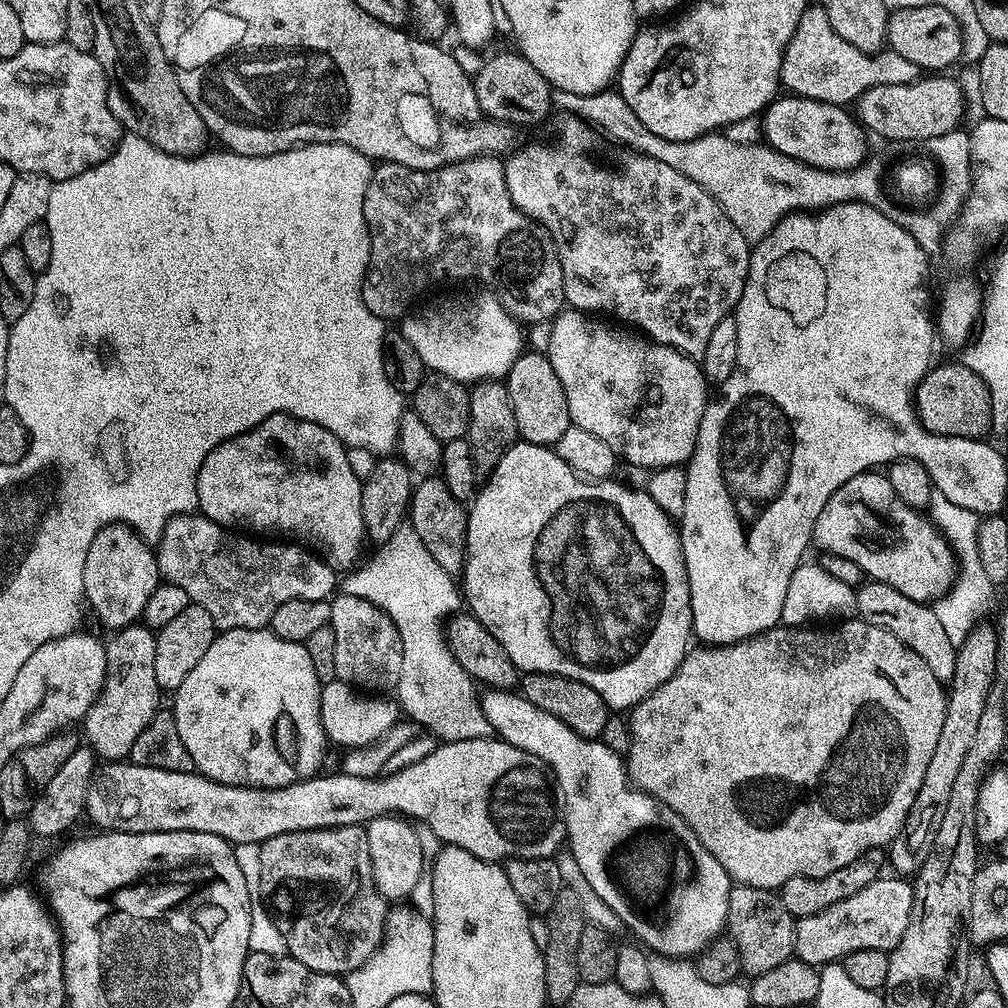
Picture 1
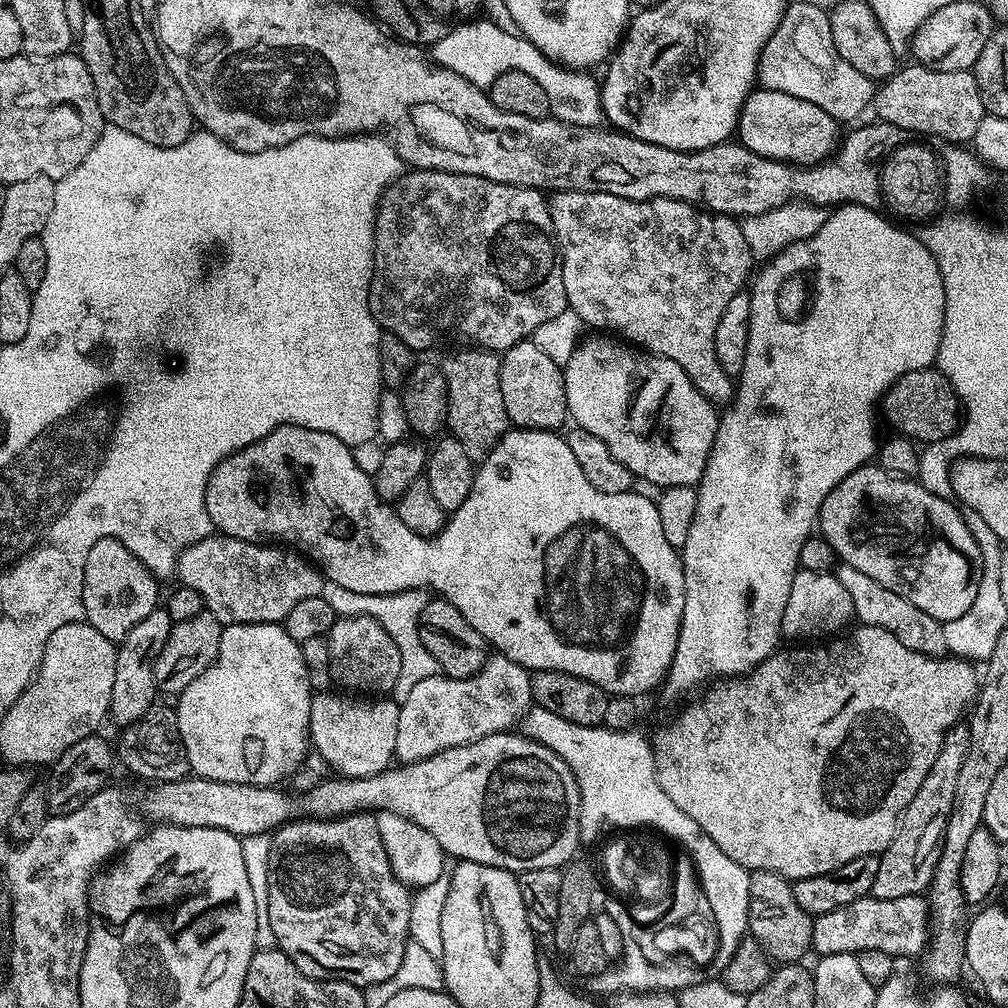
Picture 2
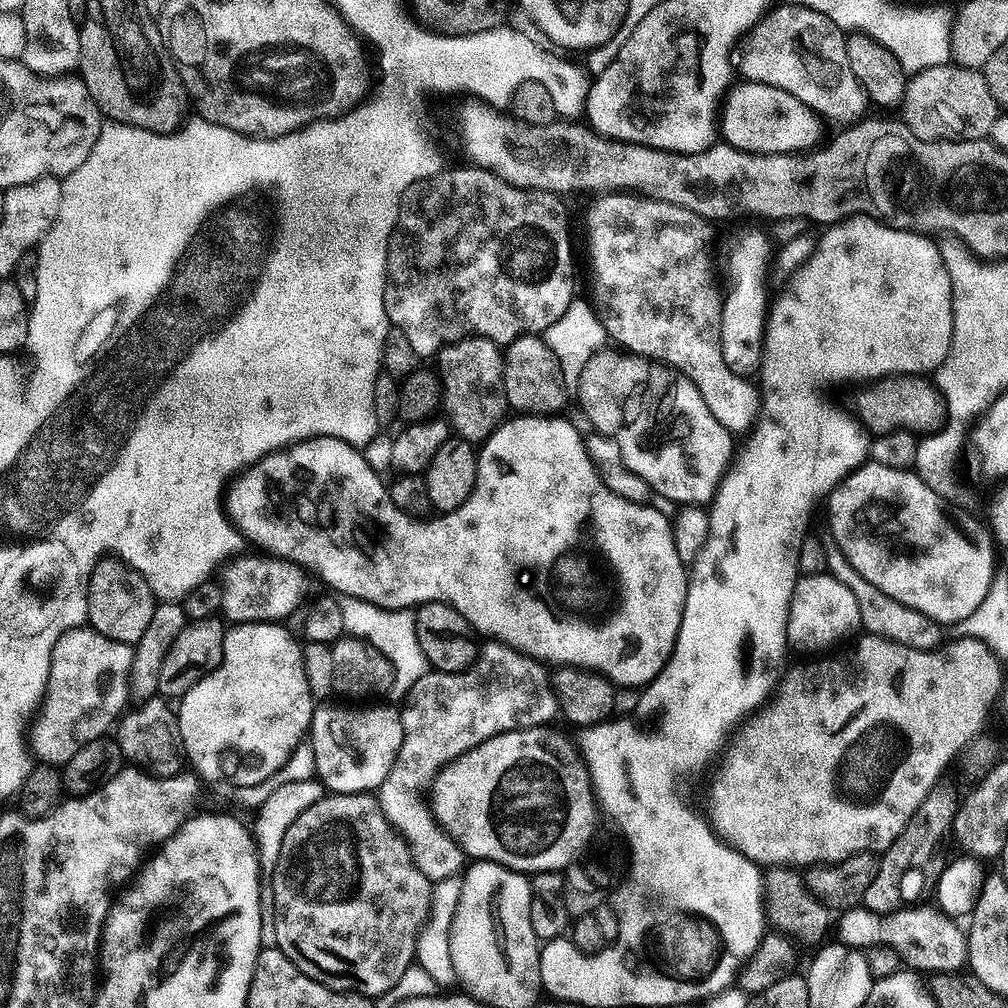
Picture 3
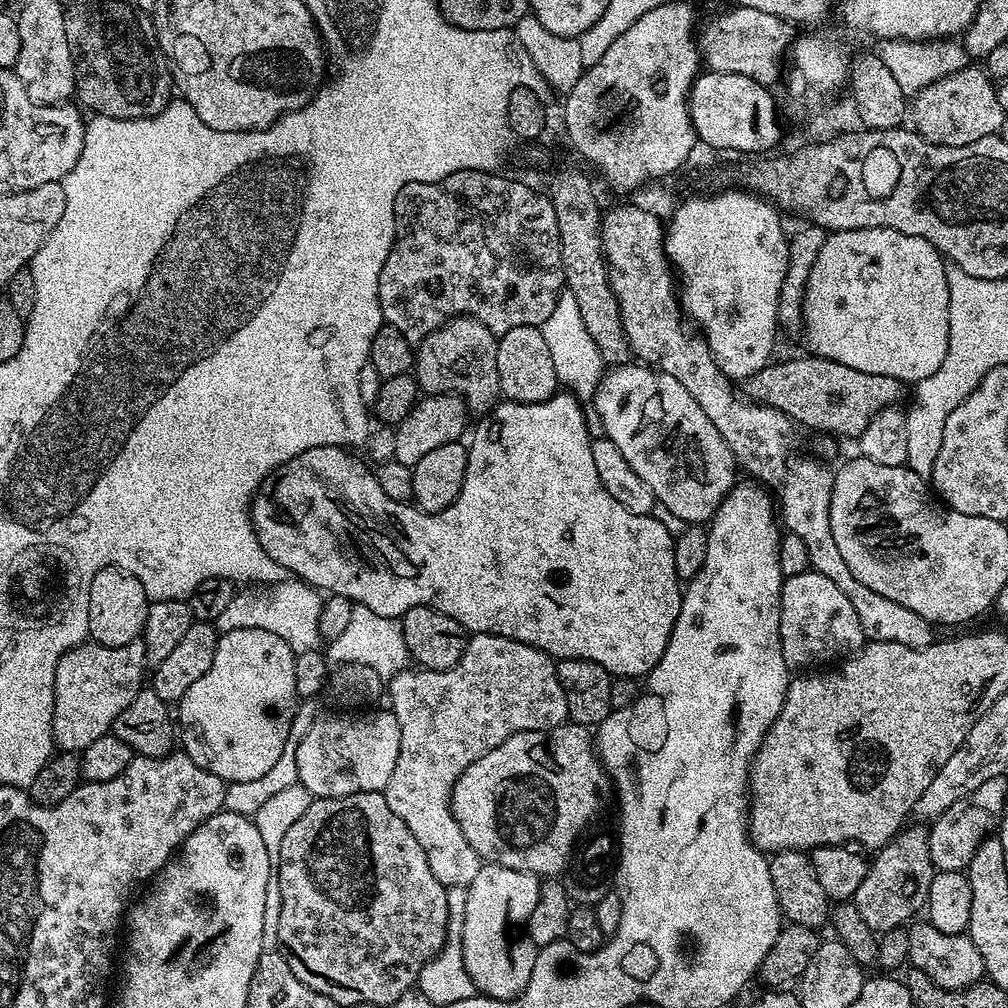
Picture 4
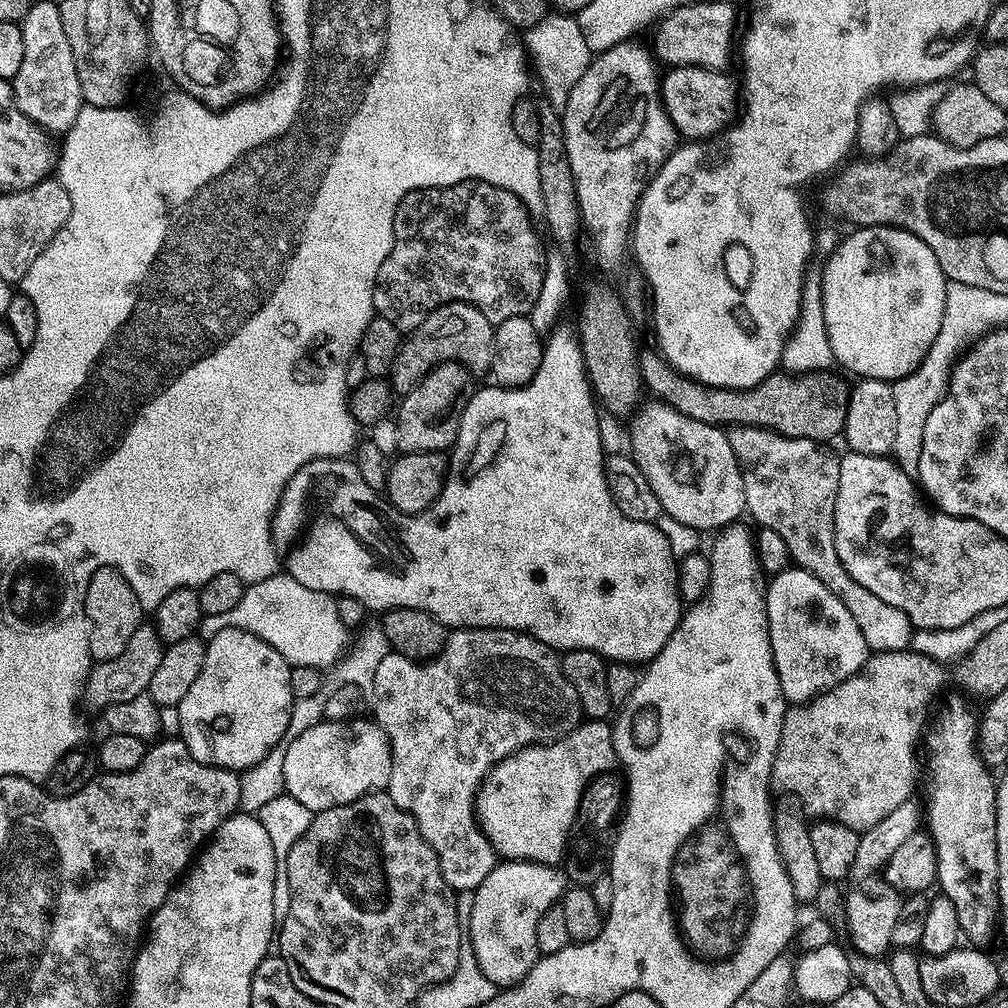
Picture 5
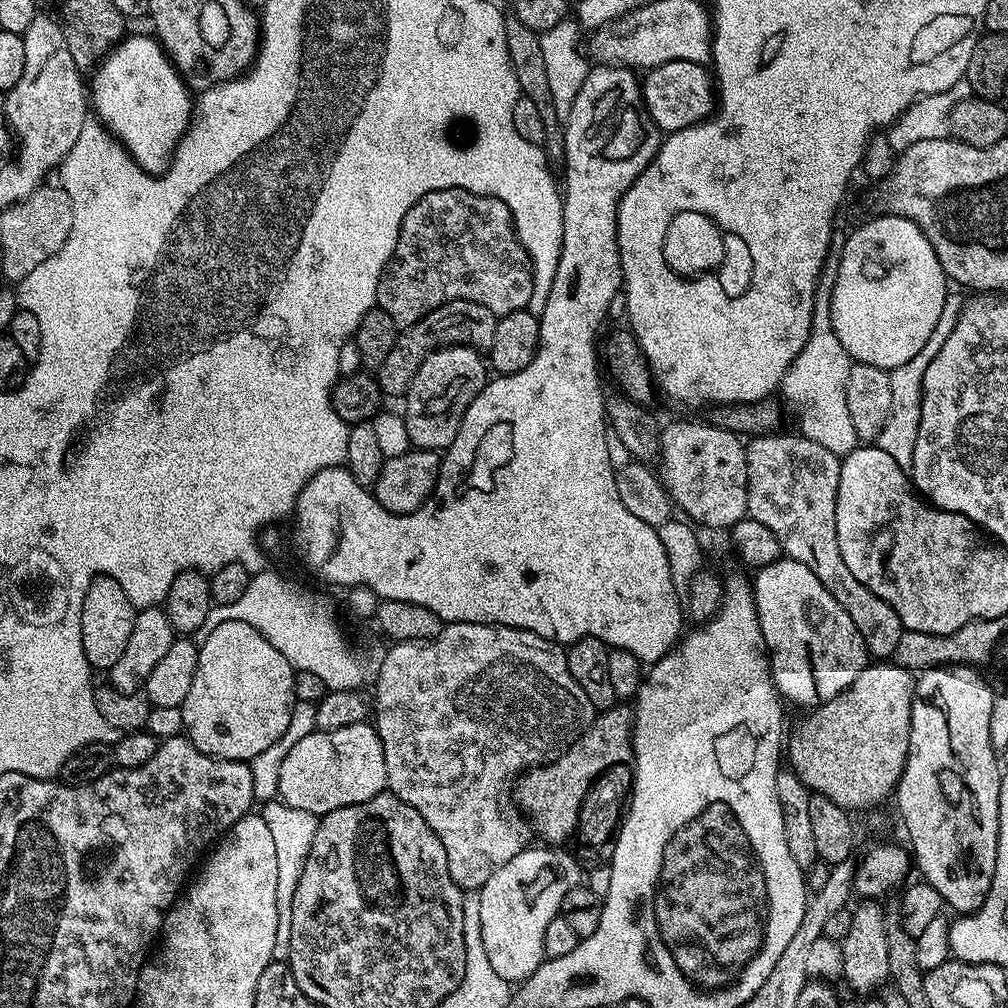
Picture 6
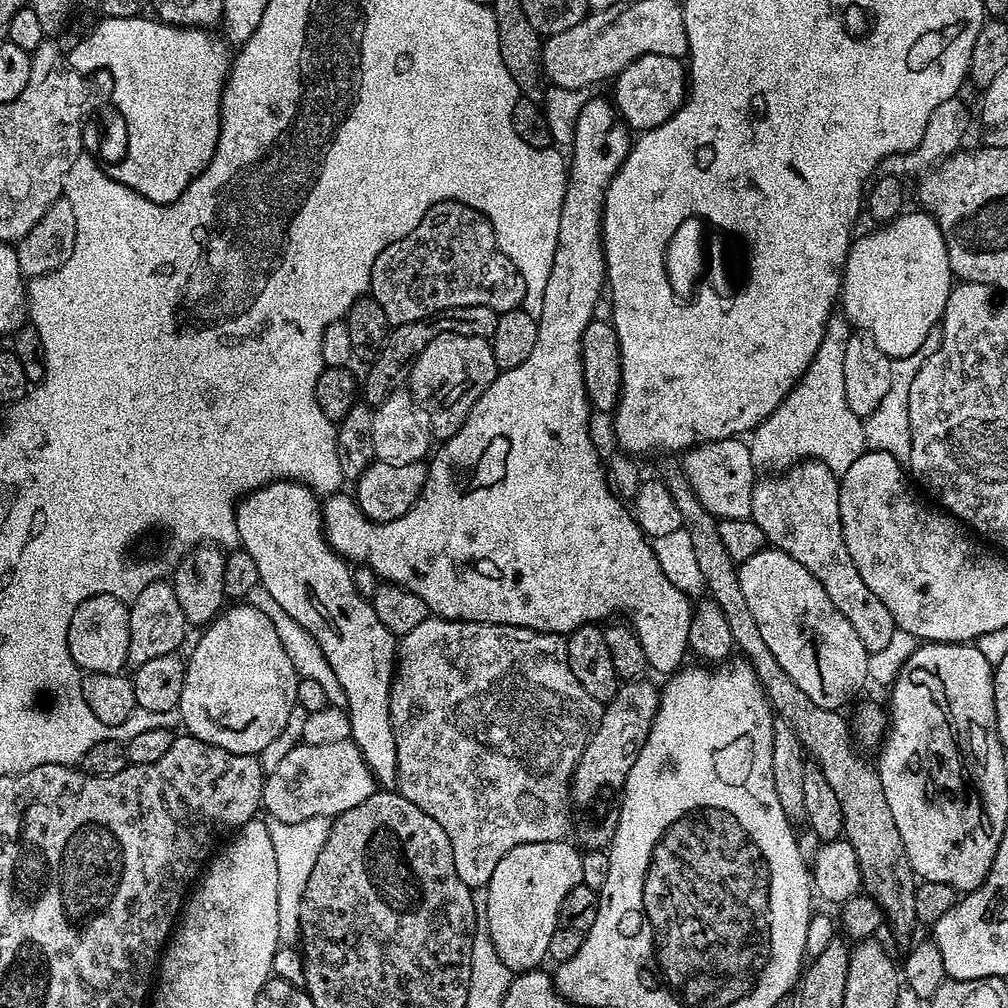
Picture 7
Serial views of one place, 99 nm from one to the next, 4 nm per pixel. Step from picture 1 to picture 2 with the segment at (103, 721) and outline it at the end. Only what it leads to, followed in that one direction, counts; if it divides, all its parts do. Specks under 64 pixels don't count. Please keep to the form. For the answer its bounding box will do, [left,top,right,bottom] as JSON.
[108,606,173,726]

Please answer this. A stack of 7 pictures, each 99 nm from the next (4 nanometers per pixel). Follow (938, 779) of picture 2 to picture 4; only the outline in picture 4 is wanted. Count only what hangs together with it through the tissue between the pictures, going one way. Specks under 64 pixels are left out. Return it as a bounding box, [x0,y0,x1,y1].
[854,826,933,934]

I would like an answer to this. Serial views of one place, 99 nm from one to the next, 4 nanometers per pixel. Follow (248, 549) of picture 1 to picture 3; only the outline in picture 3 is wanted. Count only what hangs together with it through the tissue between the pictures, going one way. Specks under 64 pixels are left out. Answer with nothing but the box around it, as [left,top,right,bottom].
[218,555,309,625]

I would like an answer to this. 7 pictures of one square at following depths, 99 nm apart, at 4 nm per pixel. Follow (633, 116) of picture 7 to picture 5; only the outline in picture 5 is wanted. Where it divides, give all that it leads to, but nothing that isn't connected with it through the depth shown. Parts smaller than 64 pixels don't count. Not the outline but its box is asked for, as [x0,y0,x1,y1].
[660,66,738,141]

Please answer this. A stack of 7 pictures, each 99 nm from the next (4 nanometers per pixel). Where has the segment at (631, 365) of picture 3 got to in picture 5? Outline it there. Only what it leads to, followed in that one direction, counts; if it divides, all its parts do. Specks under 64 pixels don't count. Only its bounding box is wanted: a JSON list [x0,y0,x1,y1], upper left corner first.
[626,398,746,534]

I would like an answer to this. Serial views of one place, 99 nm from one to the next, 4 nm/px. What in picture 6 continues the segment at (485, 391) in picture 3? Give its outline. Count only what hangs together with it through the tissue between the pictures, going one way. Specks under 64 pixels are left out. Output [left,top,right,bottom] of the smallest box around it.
[378,300,497,397]

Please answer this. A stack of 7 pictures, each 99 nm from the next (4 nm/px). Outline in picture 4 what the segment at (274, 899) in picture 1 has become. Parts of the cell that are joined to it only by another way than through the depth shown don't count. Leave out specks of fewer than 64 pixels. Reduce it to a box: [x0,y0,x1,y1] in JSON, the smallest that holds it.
[274,792,448,1006]

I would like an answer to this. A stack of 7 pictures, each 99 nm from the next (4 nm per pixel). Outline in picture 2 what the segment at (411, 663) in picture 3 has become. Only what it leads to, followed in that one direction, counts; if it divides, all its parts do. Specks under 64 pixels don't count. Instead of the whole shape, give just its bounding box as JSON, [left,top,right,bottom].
[326,584,438,697]

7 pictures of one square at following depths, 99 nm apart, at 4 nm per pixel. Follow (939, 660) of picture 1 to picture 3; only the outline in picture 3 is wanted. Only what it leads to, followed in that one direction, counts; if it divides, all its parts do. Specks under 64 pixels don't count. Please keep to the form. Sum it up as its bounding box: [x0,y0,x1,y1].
[827,546,942,652]

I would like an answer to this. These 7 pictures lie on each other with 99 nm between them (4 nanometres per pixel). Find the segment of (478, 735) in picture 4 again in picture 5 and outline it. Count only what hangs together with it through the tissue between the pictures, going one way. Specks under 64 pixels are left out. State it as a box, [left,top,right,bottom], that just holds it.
[370,628,582,892]

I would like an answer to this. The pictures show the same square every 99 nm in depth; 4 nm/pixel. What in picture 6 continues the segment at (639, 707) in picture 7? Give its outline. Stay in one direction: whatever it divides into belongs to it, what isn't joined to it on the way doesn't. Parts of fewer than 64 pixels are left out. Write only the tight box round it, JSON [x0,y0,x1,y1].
[514,706,634,846]

